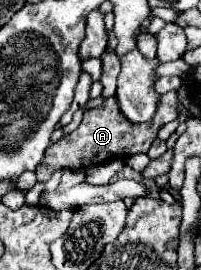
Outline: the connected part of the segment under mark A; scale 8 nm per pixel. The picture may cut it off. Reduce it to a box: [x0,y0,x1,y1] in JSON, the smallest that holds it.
[35,91,179,183]

